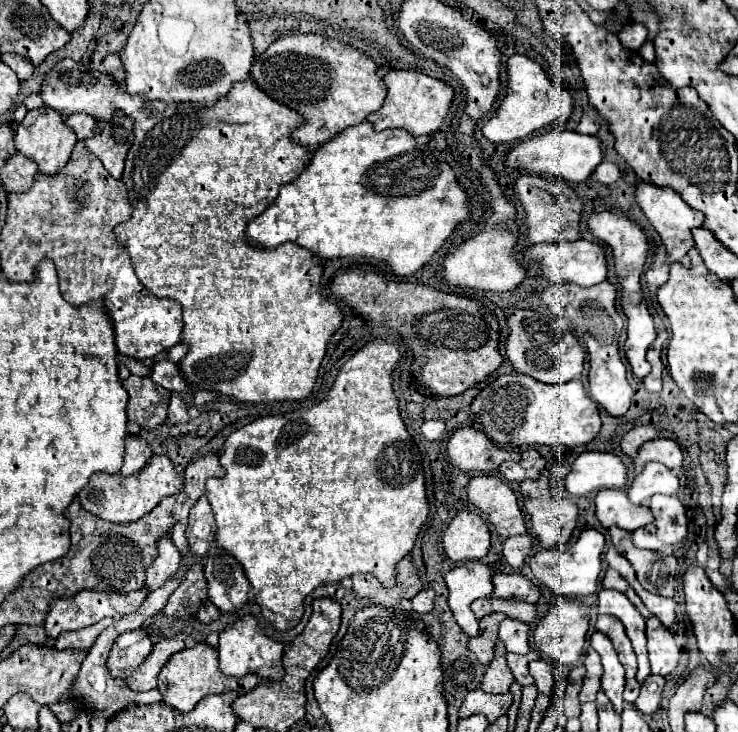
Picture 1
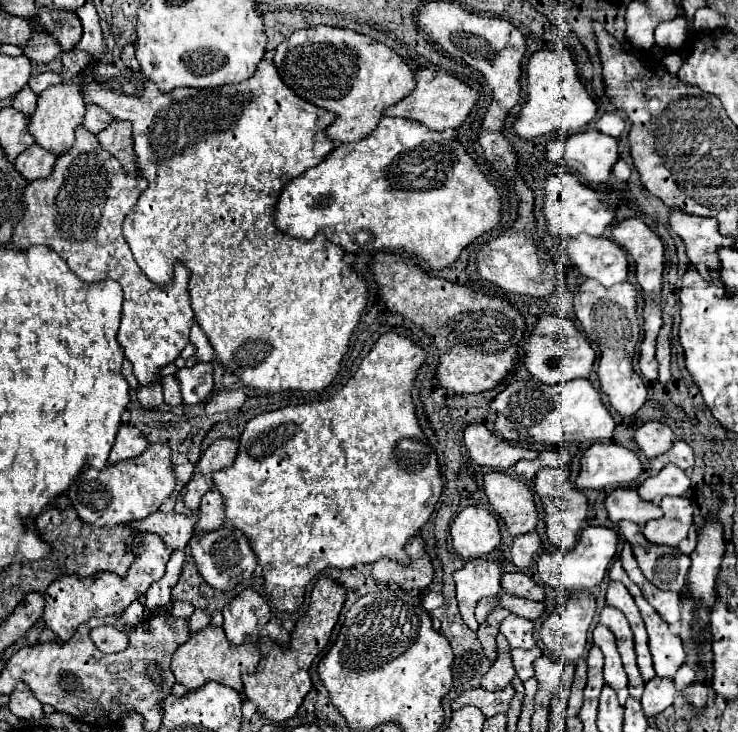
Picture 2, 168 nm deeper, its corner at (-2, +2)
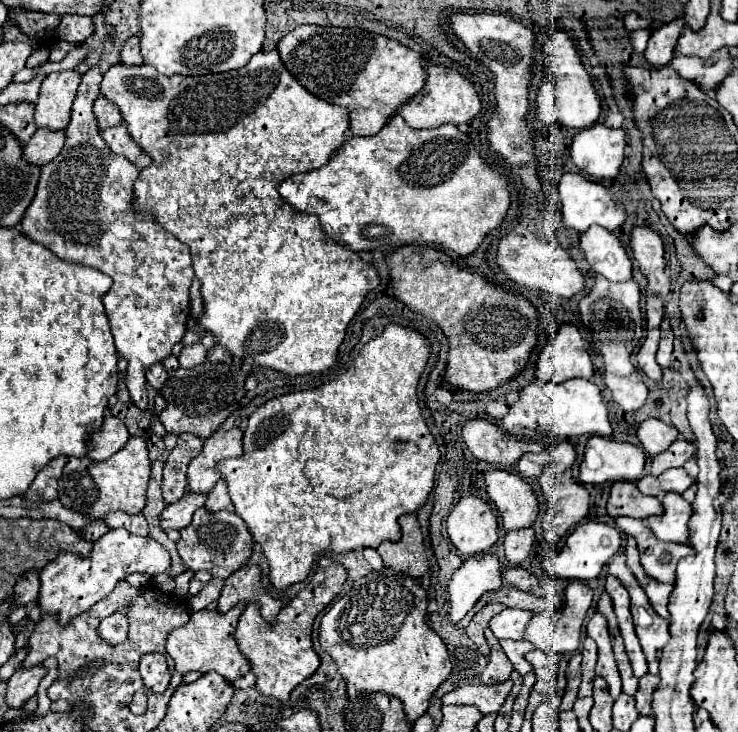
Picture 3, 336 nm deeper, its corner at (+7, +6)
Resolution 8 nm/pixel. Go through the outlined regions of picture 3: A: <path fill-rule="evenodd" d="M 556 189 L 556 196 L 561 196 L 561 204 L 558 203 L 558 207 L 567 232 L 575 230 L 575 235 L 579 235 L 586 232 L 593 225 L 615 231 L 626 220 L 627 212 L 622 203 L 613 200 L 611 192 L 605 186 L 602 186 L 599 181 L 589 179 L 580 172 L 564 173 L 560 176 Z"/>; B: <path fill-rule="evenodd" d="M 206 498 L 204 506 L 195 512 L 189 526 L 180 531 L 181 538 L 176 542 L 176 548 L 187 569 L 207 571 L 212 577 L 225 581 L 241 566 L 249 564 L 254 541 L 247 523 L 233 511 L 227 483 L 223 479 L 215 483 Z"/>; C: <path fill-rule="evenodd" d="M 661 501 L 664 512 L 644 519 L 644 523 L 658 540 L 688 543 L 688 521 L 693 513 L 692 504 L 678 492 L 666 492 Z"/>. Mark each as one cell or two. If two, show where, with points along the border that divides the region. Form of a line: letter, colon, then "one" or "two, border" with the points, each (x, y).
A: one
B: two, border (202, 508), (212, 512), (231, 508)
C: one

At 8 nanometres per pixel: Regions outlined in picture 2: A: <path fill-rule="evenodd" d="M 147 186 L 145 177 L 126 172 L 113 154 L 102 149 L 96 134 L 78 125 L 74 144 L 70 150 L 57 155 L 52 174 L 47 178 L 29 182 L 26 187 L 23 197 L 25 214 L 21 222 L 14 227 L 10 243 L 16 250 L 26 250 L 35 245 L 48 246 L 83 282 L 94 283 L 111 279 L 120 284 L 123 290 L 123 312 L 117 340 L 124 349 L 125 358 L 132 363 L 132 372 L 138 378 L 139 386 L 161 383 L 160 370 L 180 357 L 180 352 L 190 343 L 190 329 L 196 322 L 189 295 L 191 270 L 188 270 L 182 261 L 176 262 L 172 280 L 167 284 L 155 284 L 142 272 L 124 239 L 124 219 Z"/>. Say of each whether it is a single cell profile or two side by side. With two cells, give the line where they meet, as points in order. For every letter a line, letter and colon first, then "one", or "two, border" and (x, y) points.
A: one

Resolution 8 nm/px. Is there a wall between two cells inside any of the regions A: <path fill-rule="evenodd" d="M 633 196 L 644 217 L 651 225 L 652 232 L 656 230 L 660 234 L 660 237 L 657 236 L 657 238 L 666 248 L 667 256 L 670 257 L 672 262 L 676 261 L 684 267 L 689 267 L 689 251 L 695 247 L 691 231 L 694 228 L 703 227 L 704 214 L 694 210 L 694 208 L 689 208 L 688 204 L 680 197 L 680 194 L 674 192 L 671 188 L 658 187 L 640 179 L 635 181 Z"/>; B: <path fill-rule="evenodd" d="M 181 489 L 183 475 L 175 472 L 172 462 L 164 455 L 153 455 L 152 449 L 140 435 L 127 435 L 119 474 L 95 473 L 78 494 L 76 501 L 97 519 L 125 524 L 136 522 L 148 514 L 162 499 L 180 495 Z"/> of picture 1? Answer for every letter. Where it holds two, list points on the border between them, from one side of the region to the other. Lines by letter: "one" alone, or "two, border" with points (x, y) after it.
A: one
B: two, border (153, 455), (138, 472), (132, 475), (118, 474)

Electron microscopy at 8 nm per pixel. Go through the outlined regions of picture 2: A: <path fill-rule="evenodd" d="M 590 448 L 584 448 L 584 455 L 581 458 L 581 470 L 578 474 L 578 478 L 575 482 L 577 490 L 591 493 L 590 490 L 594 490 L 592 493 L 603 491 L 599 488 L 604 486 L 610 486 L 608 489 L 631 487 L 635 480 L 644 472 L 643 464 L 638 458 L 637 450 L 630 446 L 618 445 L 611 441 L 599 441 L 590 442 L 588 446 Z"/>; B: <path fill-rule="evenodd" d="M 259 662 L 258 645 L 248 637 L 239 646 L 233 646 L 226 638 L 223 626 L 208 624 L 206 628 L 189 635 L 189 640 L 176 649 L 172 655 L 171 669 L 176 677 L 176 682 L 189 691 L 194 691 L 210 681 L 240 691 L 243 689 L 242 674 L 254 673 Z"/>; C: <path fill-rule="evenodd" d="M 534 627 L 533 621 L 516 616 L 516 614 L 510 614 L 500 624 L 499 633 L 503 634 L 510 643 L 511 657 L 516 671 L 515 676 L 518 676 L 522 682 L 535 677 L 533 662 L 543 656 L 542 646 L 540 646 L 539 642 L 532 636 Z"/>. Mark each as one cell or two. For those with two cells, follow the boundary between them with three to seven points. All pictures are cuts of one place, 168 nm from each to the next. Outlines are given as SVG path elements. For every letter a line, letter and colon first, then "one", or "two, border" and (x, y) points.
A: one
B: one
C: two, border (538, 644), (526, 649), (511, 649)

